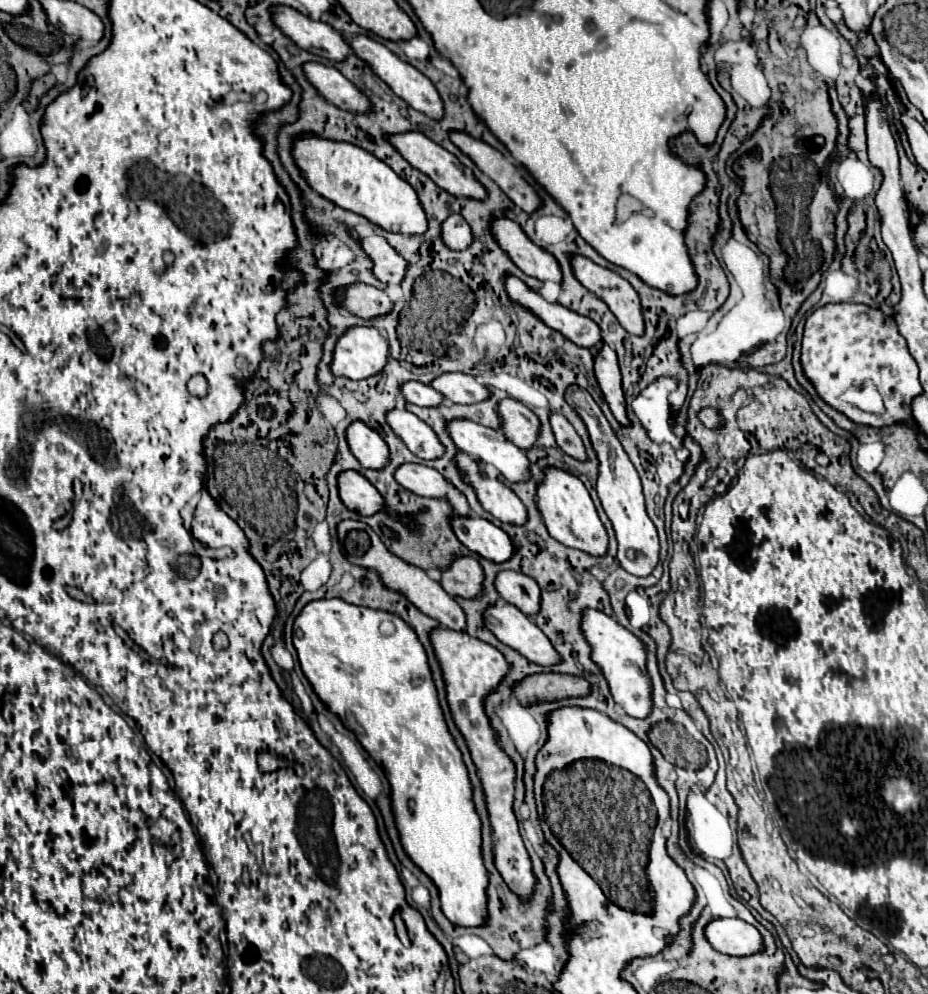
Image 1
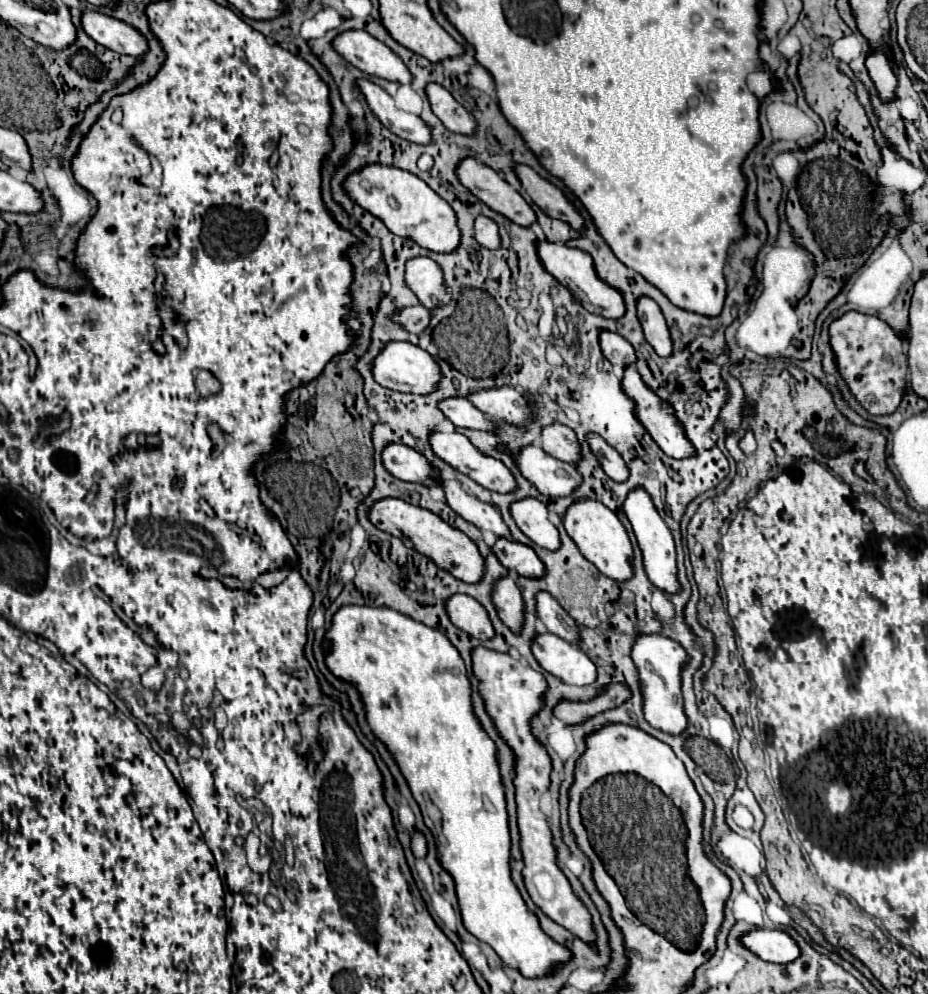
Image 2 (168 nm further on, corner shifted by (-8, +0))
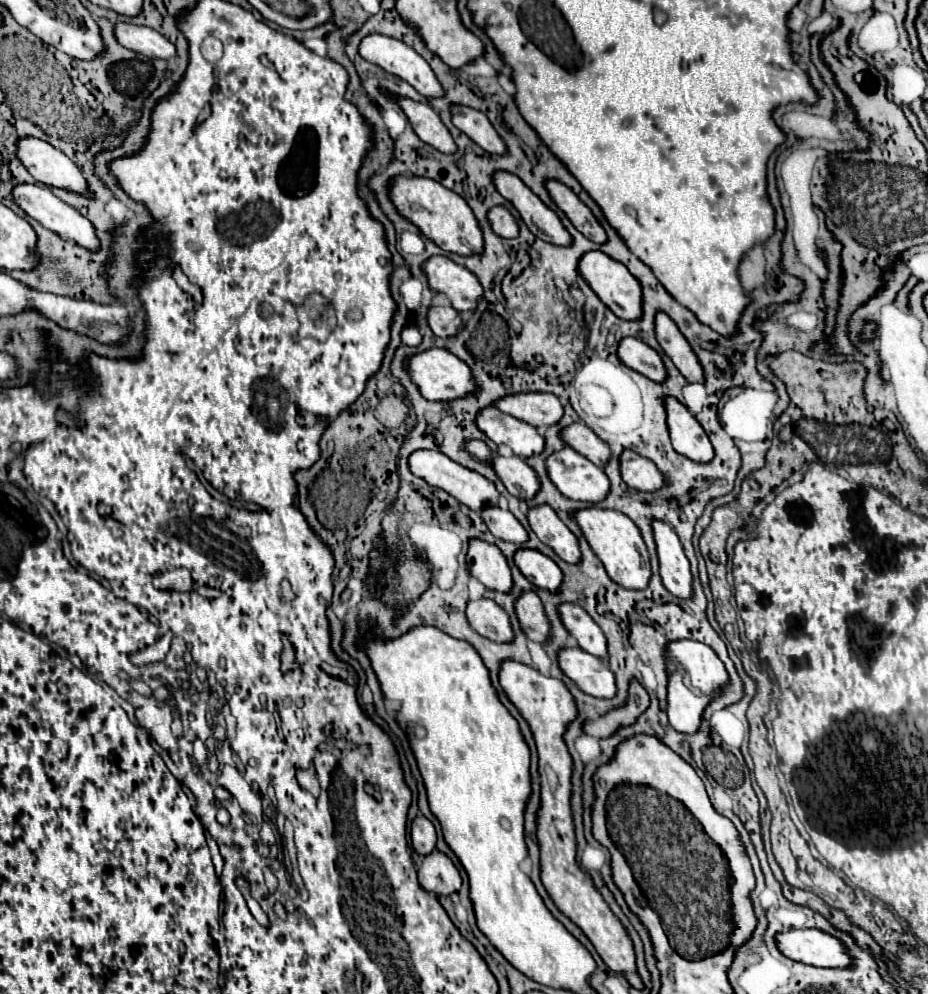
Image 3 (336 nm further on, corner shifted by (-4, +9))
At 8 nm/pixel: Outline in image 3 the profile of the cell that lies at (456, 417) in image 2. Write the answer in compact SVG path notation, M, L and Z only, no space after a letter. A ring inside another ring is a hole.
M496 407L482 409L476 417L476 423L496 445L508 445L522 459L540 455L544 451L546 441L536 427L506 415Z

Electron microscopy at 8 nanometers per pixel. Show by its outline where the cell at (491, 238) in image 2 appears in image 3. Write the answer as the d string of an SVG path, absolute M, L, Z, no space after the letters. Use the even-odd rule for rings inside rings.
M494 207L494 209L490 209L488 221L490 221L494 233L500 235L500 237L518 237L518 233L520 233L516 219L514 219L512 213L510 213L508 209L504 209L504 207Z

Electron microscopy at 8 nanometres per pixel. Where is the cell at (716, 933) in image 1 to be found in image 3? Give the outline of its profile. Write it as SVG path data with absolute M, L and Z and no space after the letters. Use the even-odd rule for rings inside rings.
M792 929L792 931L784 931L778 935L778 947L780 951L794 959L794 961L800 961L800 963L806 963L806 965L814 965L814 967L852 967L854 965L854 959L850 957L846 945L838 939L838 937L832 937L820 929Z

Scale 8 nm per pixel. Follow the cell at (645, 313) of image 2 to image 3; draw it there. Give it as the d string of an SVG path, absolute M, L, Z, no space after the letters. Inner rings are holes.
M666 313L656 315L656 337L658 337L658 343L662 345L662 349L666 351L666 355L680 369L680 373L690 383L702 385L704 369L702 369L696 353L692 353L692 347L686 341L686 337L676 329L676 323Z

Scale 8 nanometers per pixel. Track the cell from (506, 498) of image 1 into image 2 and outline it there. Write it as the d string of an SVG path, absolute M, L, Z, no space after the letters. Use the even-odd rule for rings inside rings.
M536 498L516 500L510 504L510 514L518 528L538 546L548 550L556 550L560 546L558 530L548 520L548 510L540 500Z

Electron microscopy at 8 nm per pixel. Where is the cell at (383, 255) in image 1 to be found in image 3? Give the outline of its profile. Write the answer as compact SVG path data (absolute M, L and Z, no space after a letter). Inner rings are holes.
M430 257L424 263L430 289L444 293L456 311L476 311L484 289L478 277L448 257Z

